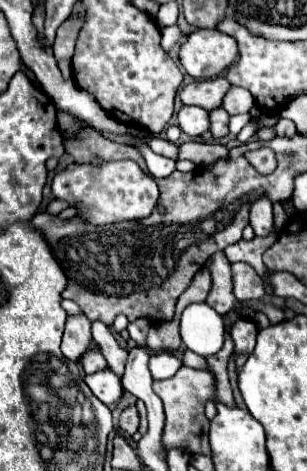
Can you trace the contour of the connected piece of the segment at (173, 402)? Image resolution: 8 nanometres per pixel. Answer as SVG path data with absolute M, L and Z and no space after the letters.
M182 365L174 377L164 381L154 381L154 393L158 393L166 409L166 433L164 433L166 449L180 447L190 453L210 455L208 431L204 433L204 427L208 423L204 415L204 405L214 397L214 375L202 369L192 369Z

